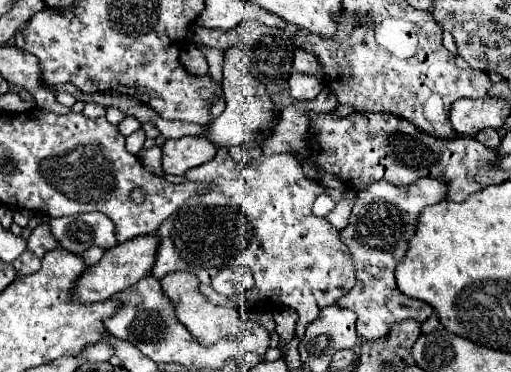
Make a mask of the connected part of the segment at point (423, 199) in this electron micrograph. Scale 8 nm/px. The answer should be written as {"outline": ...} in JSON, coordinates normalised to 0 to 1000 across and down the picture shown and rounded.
{"outline":[[[826,478],[826,489],[810,489],[810,500],[798,505],[763,500],[759,489],[732,489],[716,511],[701,516],[685,597],[665,624],[665,645],[685,672],[697,720],[697,763],[677,796],[661,806],[661,823],[697,839],[701,892],[708,909],[740,914],[759,898],[771,866],[806,855],[826,871],[849,844],[841,817],[795,801],[775,774],[771,720],[798,672],[798,651],[814,618],[814,586],[826,559],[853,548],[869,532],[873,500],[865,500],[865,489],[849,478]]]}

